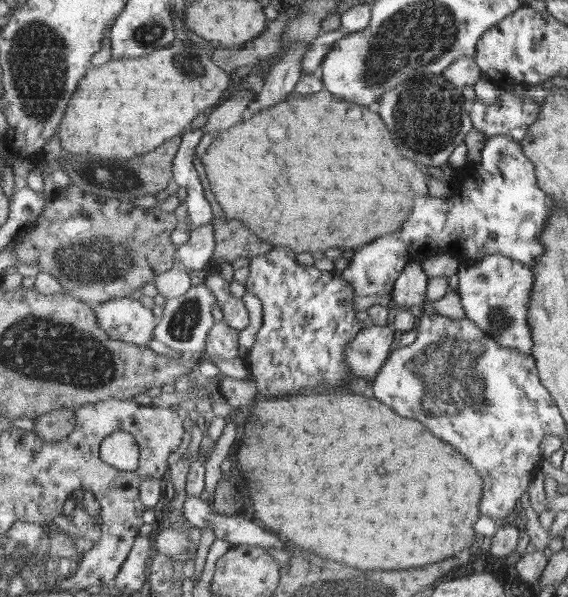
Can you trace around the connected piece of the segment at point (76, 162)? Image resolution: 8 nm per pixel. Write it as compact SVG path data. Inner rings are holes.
M178 38L176 41L171 43L171 46L166 47L165 49L159 49L149 55L145 55L139 58L119 58L116 60L111 59L107 63L101 64L98 68L93 68L92 73L89 73L87 77L83 79L83 82L81 82L79 85L79 89L75 91L75 95L70 99L70 104L66 109L66 115L63 119L62 125L60 126L60 131L58 132L60 145L63 149L62 161L63 157L71 155L71 167L67 167L67 171L63 169L63 166L60 169L66 173L72 187L77 187L88 195L108 197L110 199L112 195L110 193L109 187L106 185L99 184L98 186L94 186L91 184L87 180L87 177L84 176L86 174L81 172L83 168L91 169L92 162L102 164L117 163L119 167L123 168L125 165L124 163L118 163L120 160L123 161L133 157L141 157L154 152L157 148L161 147L161 145L165 144L166 141L169 141L174 136L180 135L180 133L184 133L186 128L191 125L191 121L193 121L197 115L210 112L218 105L221 105L226 94L235 84L235 81L236 77L233 75L233 73L227 73L227 71L223 71L221 67L217 67L217 65L211 61L210 55L205 53L203 49L199 49L198 46L188 40L179 41Z

